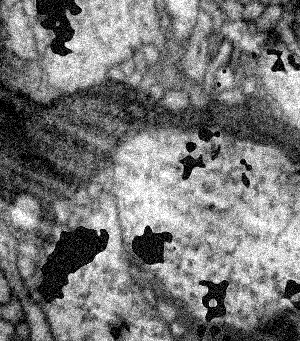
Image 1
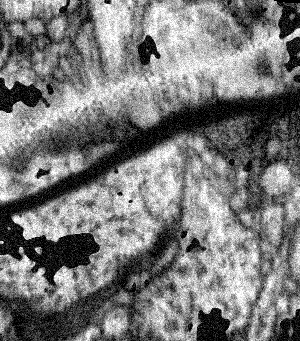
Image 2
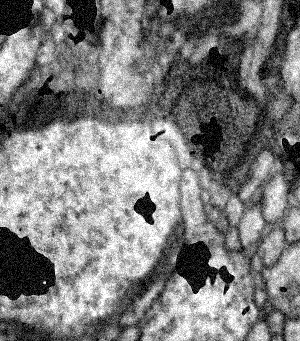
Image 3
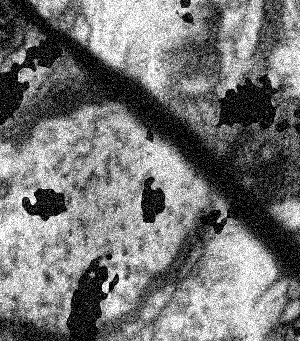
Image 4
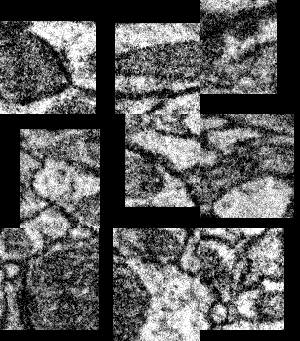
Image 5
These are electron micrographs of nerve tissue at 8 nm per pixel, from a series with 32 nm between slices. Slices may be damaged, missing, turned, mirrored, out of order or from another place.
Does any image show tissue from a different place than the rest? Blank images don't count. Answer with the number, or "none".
5

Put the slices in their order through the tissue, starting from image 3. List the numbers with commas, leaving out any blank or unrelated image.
3, 4, 2, 1

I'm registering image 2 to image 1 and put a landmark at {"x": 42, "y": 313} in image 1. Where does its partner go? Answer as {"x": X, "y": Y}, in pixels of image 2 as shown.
{"x": 261, "y": 289}

